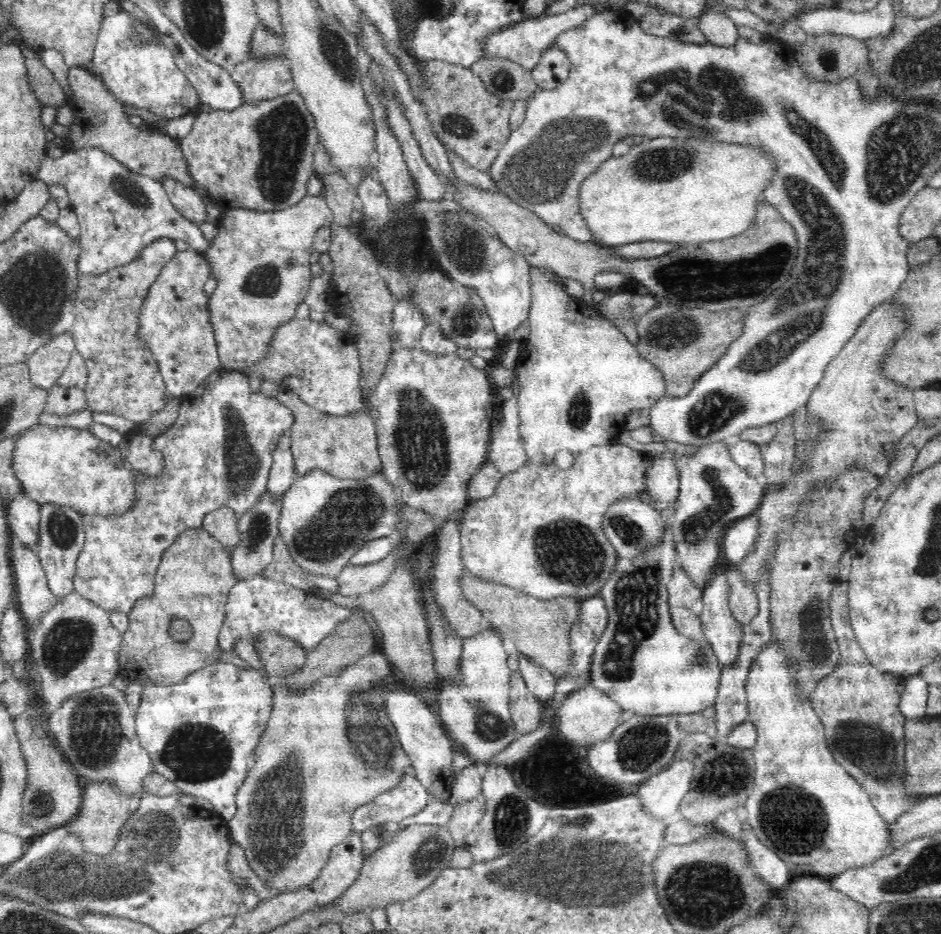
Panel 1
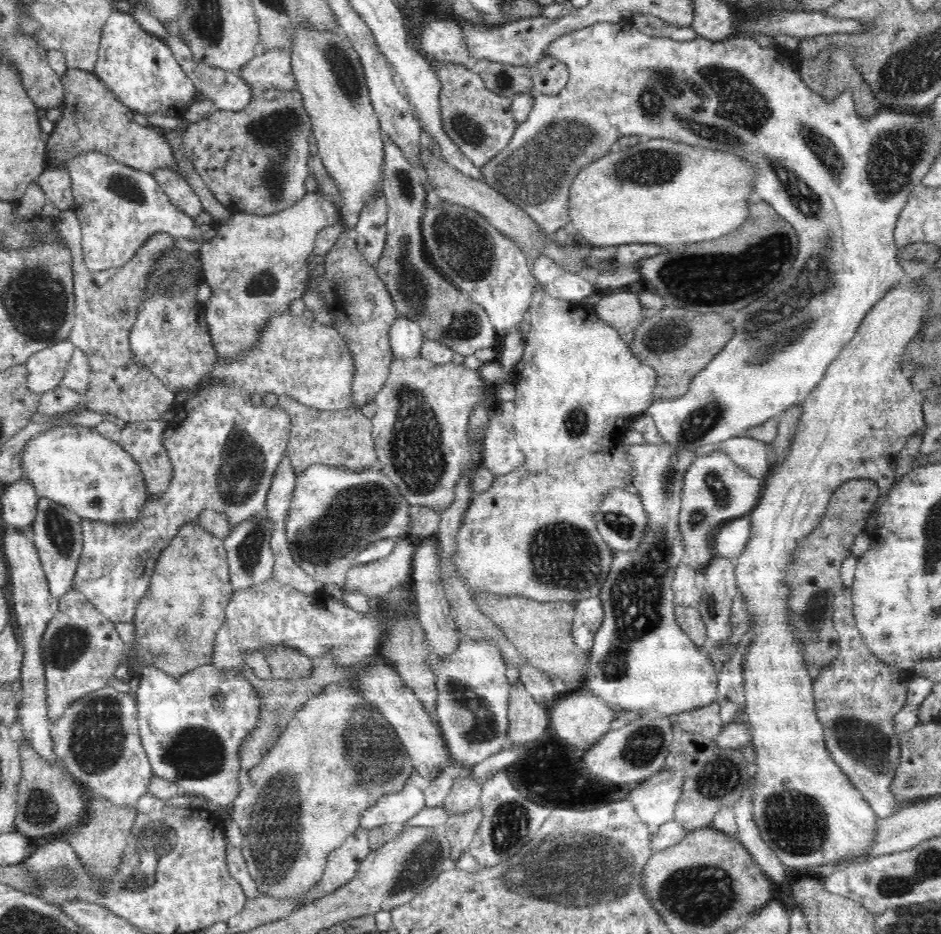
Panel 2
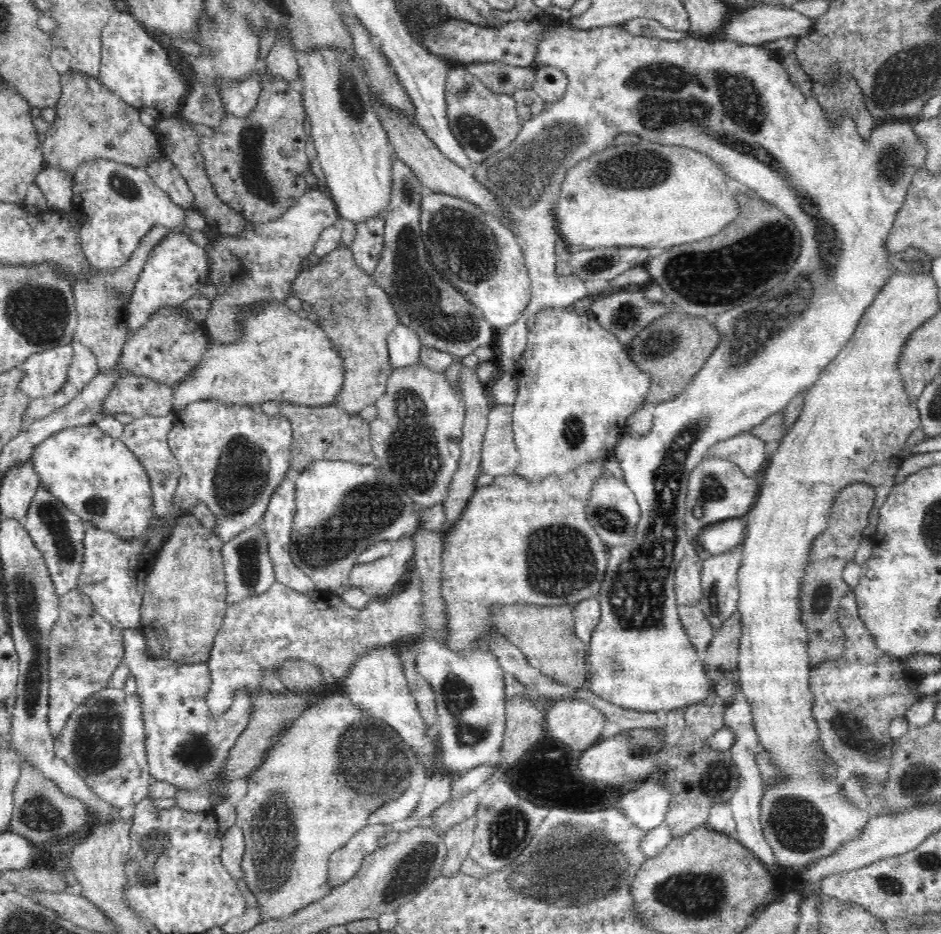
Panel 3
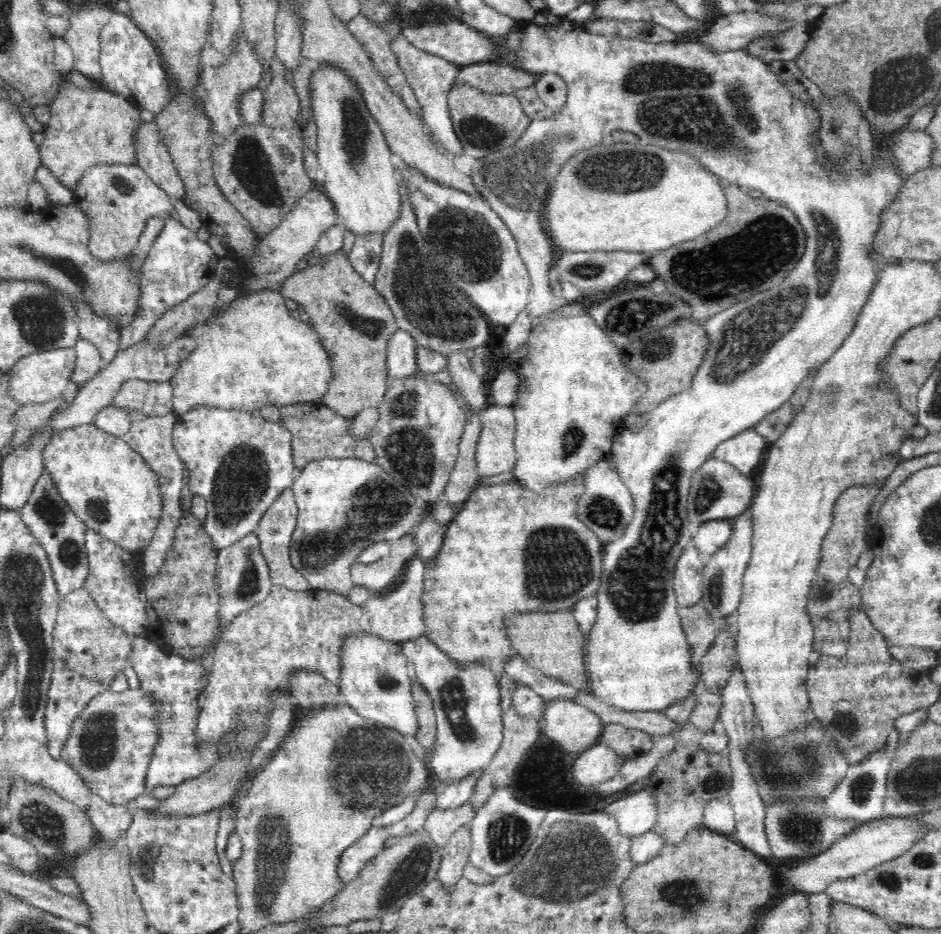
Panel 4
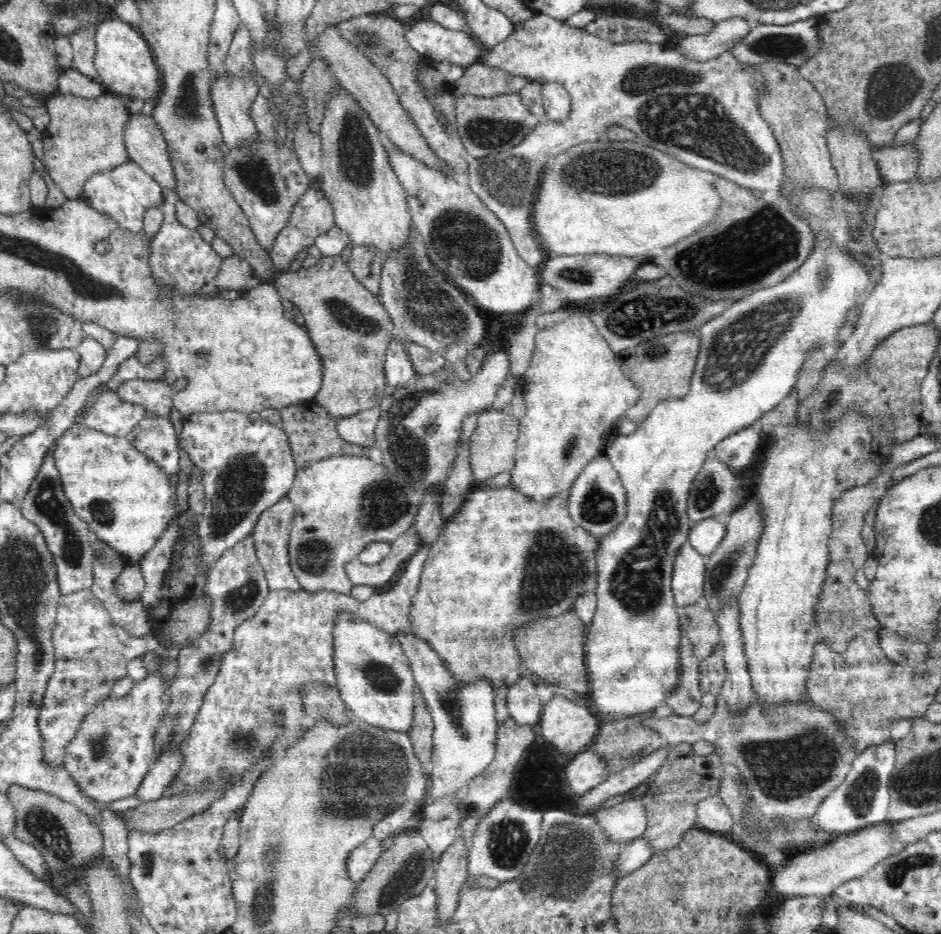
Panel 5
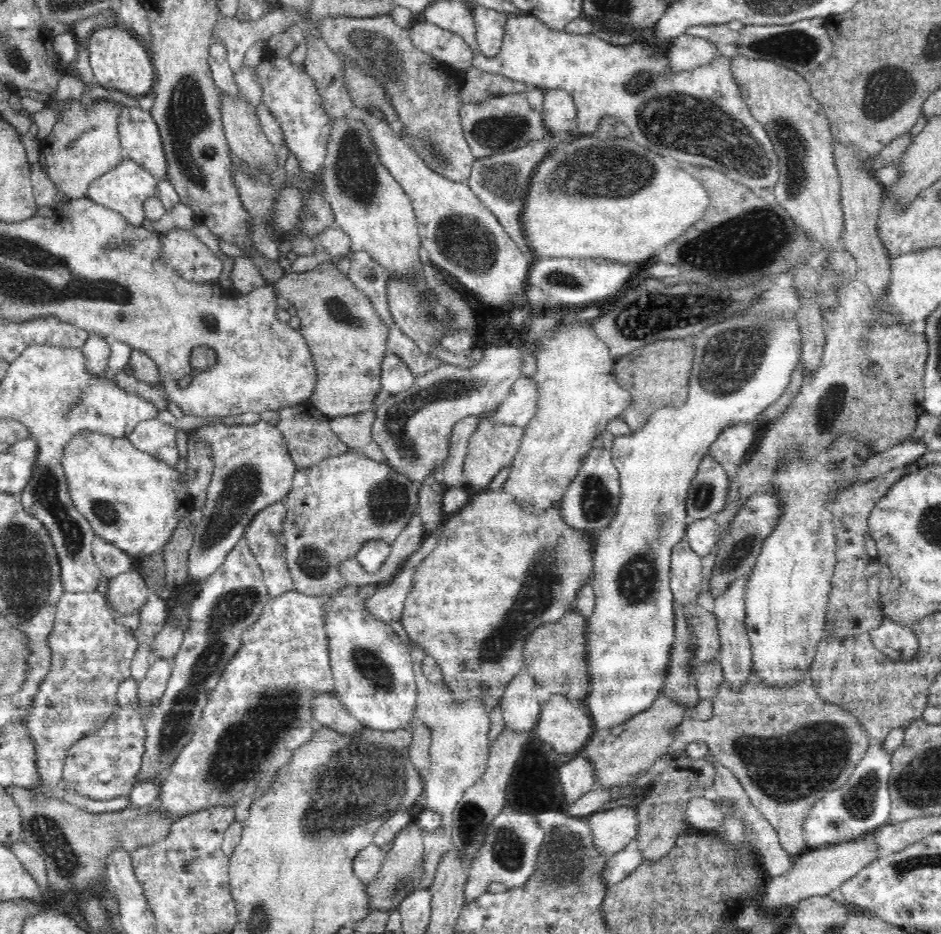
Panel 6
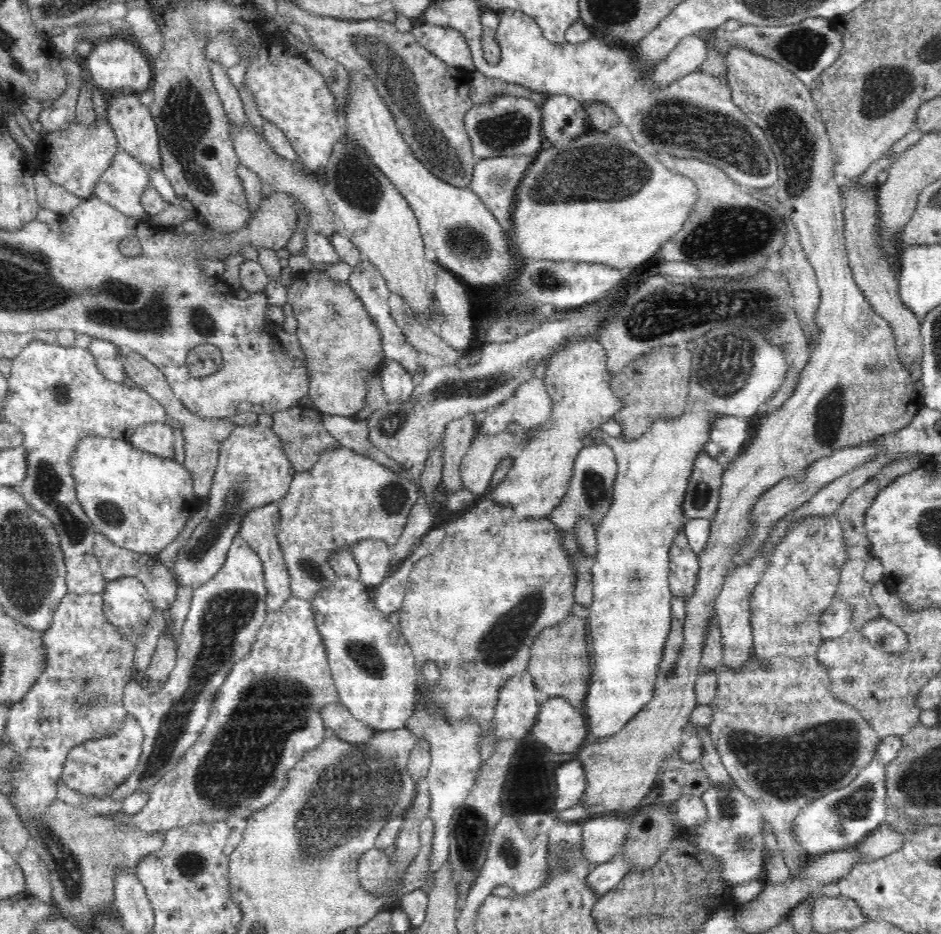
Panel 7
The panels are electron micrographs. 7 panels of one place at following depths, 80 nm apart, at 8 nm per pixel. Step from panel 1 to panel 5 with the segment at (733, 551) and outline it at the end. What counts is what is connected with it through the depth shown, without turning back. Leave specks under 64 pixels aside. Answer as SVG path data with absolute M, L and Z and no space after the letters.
M714 517L701 520L689 530L689 545L698 554L710 556L716 547L724 540L727 526L716 521Z

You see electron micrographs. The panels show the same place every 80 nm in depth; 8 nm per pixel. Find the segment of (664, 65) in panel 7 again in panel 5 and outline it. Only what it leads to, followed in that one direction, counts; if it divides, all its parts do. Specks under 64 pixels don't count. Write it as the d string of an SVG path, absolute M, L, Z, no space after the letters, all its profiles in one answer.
M734 16L716 22L716 28L708 34L683 35L676 47L688 60L710 60L726 52L738 39L741 41L752 25L745 18Z

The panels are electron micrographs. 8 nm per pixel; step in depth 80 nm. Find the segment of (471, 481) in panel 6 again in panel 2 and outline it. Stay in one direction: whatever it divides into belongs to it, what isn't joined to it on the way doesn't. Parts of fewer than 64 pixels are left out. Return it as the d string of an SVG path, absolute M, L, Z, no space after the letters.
M500 401L498 408L489 411L489 425L482 442L481 462L496 477L508 474L524 465L525 458L515 439L513 416L515 401Z

